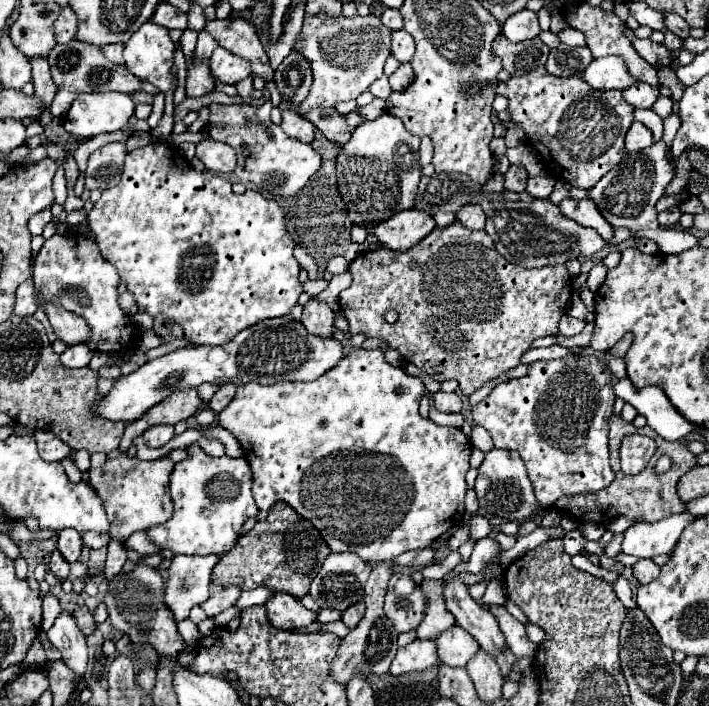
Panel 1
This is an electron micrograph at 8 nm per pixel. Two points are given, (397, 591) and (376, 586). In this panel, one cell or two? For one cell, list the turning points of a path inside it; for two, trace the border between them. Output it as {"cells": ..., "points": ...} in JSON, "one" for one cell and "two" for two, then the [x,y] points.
{"cells":"two","points":[[397,569],[391,575],[383,609],[389,621],[400,633]]}

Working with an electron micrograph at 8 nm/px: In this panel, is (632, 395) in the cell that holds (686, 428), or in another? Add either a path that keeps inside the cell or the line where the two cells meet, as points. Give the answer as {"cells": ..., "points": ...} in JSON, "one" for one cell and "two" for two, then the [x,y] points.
{"cells":"one","points":[[658,418]]}

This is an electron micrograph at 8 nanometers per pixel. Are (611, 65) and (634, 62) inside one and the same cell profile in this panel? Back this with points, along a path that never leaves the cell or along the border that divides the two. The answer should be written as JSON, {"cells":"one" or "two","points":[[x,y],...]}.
{"cells":"two","points":[[595,59],[605,58],[606,56],[622,57],[626,63],[626,68],[629,69],[629,73],[637,81]]}

